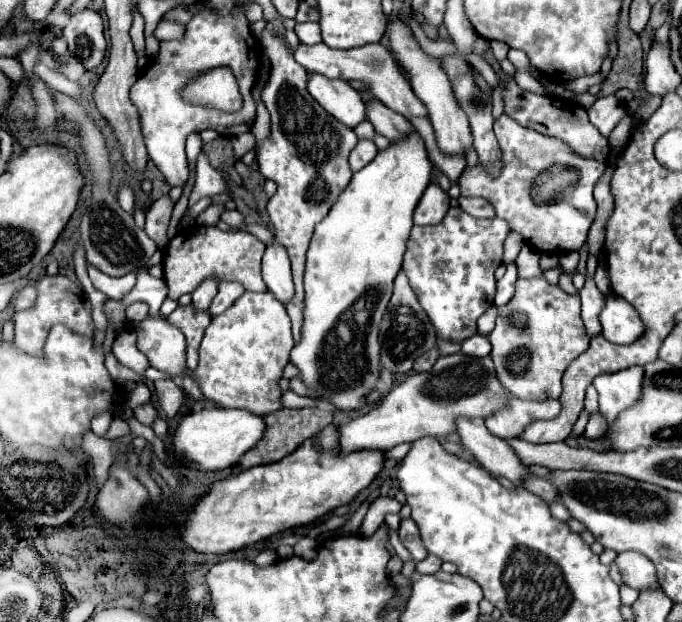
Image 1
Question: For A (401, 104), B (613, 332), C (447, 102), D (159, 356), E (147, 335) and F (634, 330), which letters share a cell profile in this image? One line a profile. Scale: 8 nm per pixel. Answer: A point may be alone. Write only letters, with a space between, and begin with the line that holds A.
A
B F
C
D E

